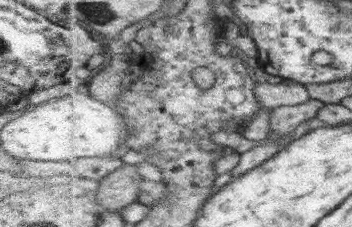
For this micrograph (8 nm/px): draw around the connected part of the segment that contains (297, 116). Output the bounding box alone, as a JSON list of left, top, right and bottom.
[268,98,323,138]

